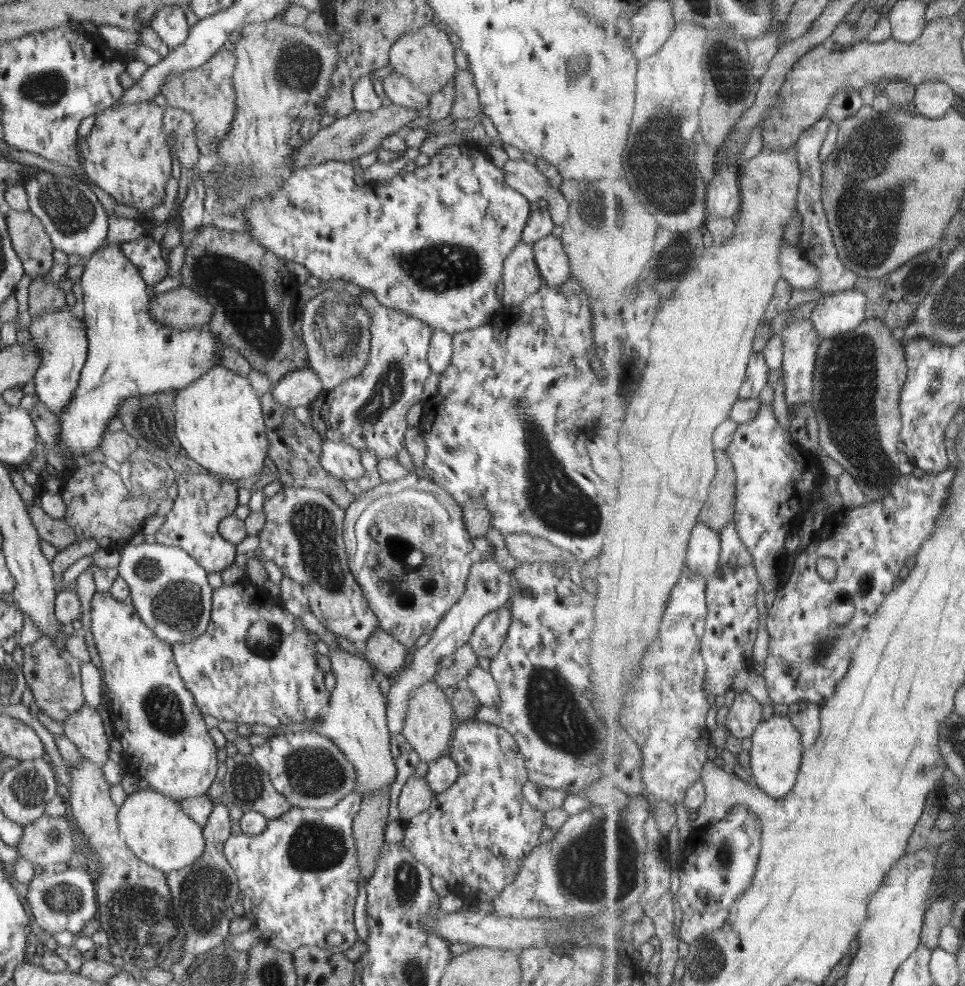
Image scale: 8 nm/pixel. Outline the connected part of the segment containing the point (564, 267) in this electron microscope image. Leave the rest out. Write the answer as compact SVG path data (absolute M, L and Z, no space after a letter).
M550 233L533 243L533 253L544 285L556 287L571 277L569 258L560 237Z

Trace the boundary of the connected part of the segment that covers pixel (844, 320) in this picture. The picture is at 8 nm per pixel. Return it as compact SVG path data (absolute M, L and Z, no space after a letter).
M858 288L825 294L813 314L814 322L823 337L832 340L859 329L870 314L871 298Z

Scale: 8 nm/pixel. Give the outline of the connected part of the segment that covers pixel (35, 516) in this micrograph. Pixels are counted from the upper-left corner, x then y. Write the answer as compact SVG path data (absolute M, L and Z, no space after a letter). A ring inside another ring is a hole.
M35 501L31 502L27 507L27 511L39 537L51 542L58 551L80 541L78 534L64 519L55 519L46 514Z

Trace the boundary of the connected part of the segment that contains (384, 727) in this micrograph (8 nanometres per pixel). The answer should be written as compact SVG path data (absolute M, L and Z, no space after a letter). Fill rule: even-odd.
M343 649L340 651L330 650L329 659L331 660L331 669L336 679L335 688L329 695L329 705L327 710L319 716L317 721L310 725L307 729L316 733L321 733L326 738L329 738L343 753L344 756L355 766L356 778L355 782L361 784L365 792L365 799L371 792L379 792L385 790L387 786L395 781L396 764L392 759L390 751L390 737L387 723L387 702L386 698L380 691L379 678L375 678L370 667L370 662L366 659L361 659L352 655Z

